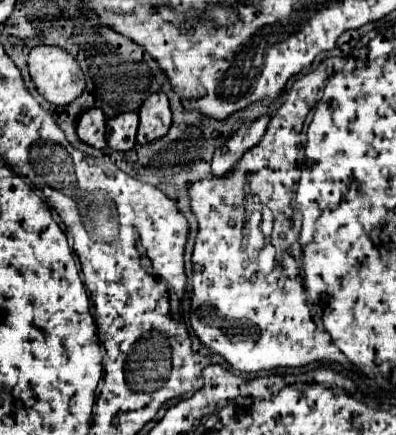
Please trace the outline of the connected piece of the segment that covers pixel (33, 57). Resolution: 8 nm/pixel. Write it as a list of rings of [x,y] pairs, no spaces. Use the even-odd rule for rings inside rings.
[[[35,46],[29,52],[29,74],[39,94],[51,104],[65,106],[85,90],[85,76],[73,54],[59,46]]]

